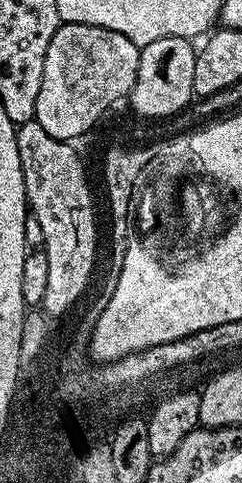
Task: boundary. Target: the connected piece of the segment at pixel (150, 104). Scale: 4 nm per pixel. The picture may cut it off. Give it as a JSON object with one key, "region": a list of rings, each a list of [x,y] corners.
{"region":[[[163,37],[140,50],[137,82],[130,102],[140,119],[167,119],[191,105],[194,100],[194,63],[197,46],[187,37]]]}

